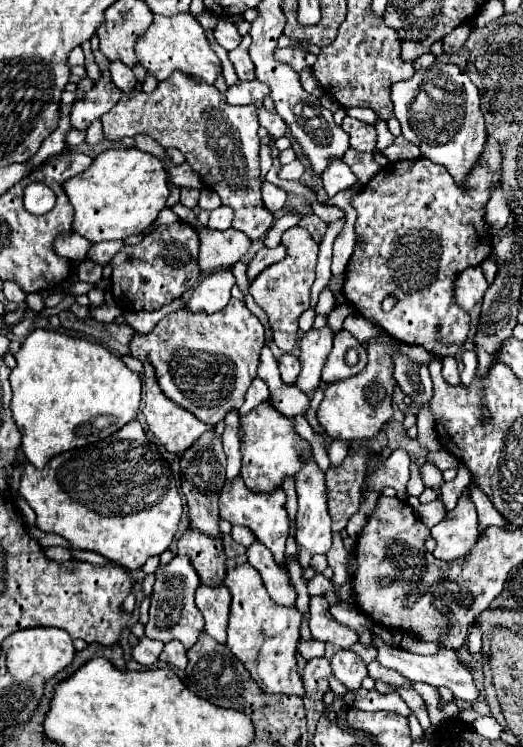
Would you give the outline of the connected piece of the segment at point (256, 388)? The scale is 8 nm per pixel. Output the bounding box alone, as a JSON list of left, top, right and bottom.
[239,378,269,414]

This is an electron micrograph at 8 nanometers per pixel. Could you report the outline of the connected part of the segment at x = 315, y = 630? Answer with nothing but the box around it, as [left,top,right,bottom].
[309,596,357,648]

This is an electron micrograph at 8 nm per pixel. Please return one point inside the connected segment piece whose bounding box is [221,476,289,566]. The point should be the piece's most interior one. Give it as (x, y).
(264, 514)

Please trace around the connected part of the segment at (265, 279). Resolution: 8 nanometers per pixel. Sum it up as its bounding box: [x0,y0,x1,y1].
[249,226,319,352]

